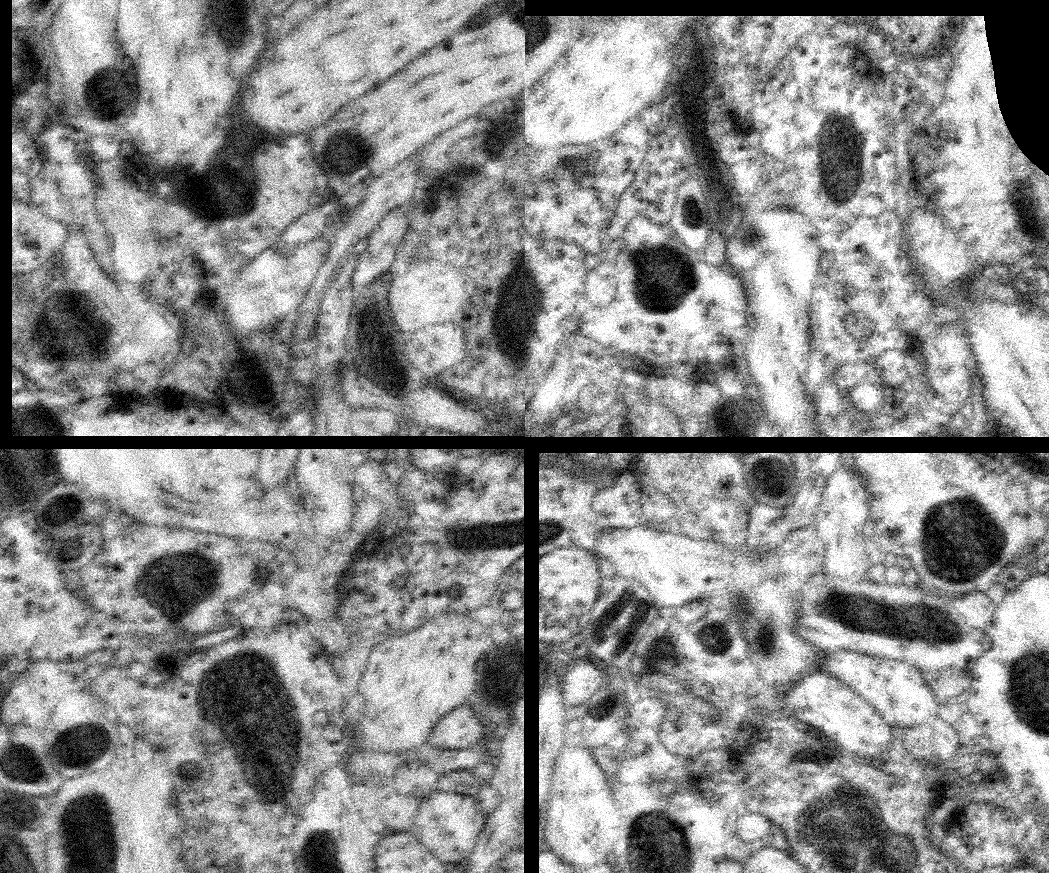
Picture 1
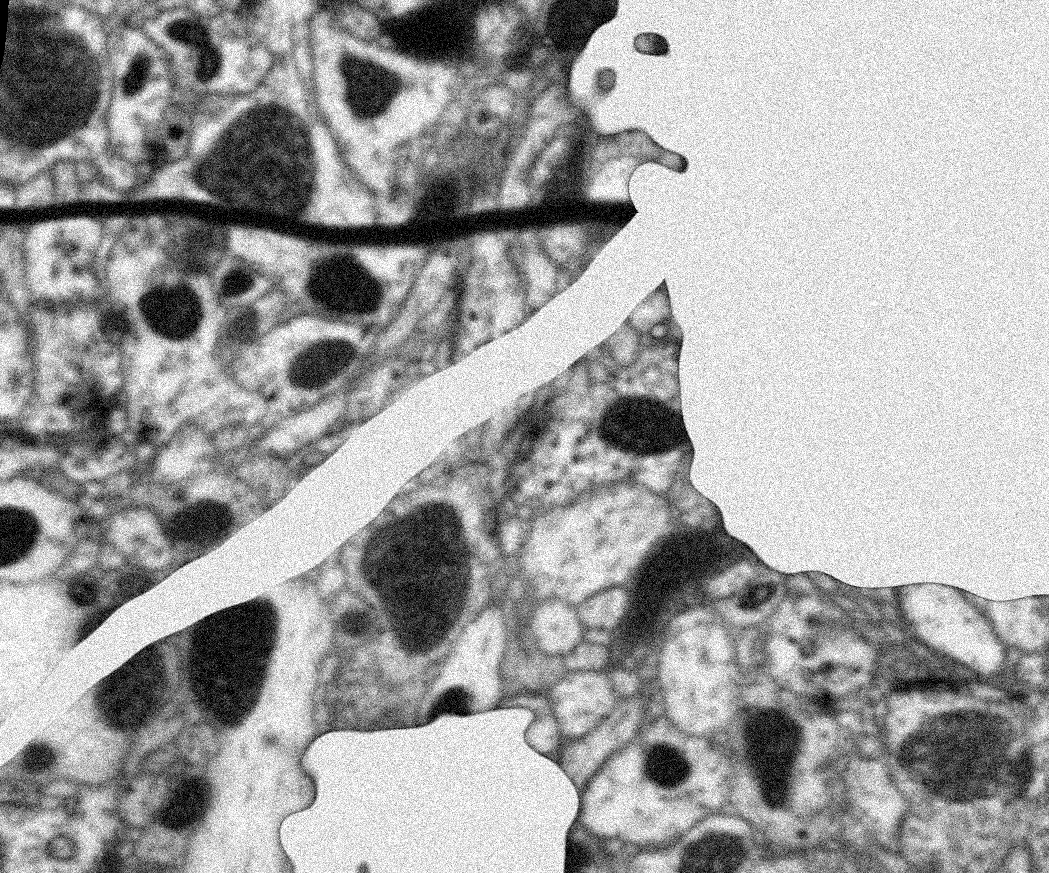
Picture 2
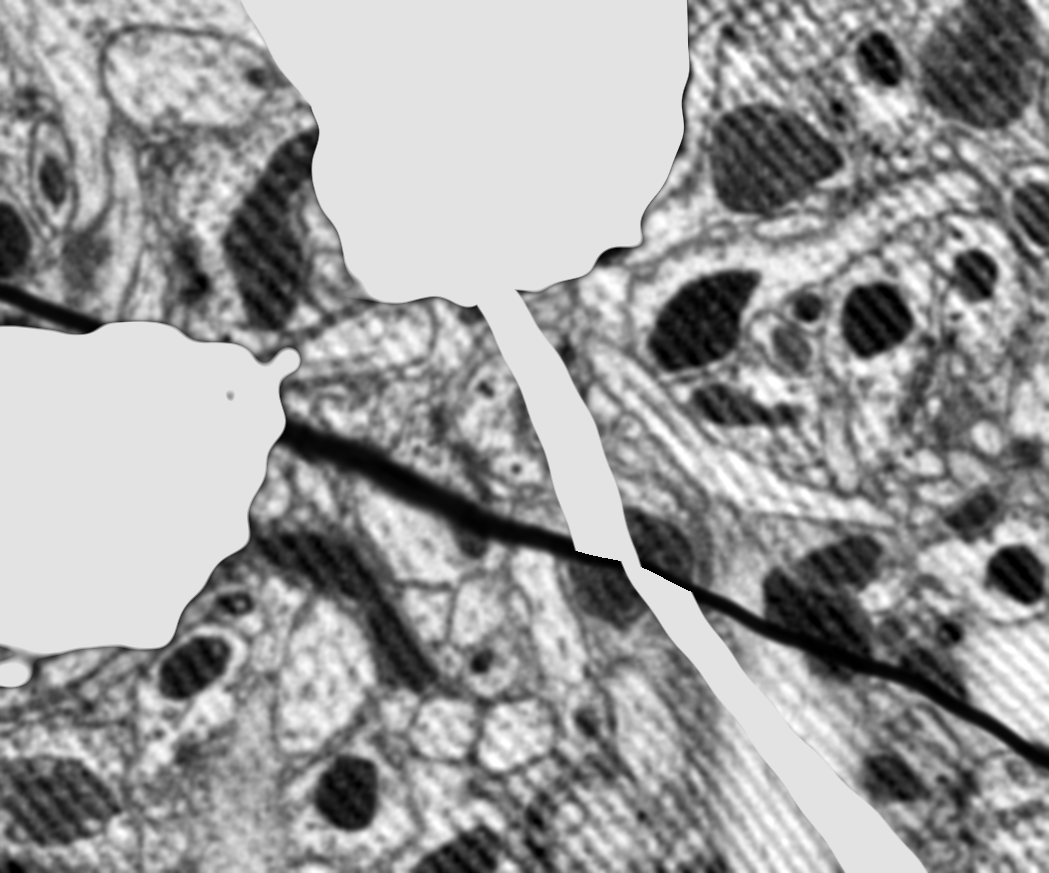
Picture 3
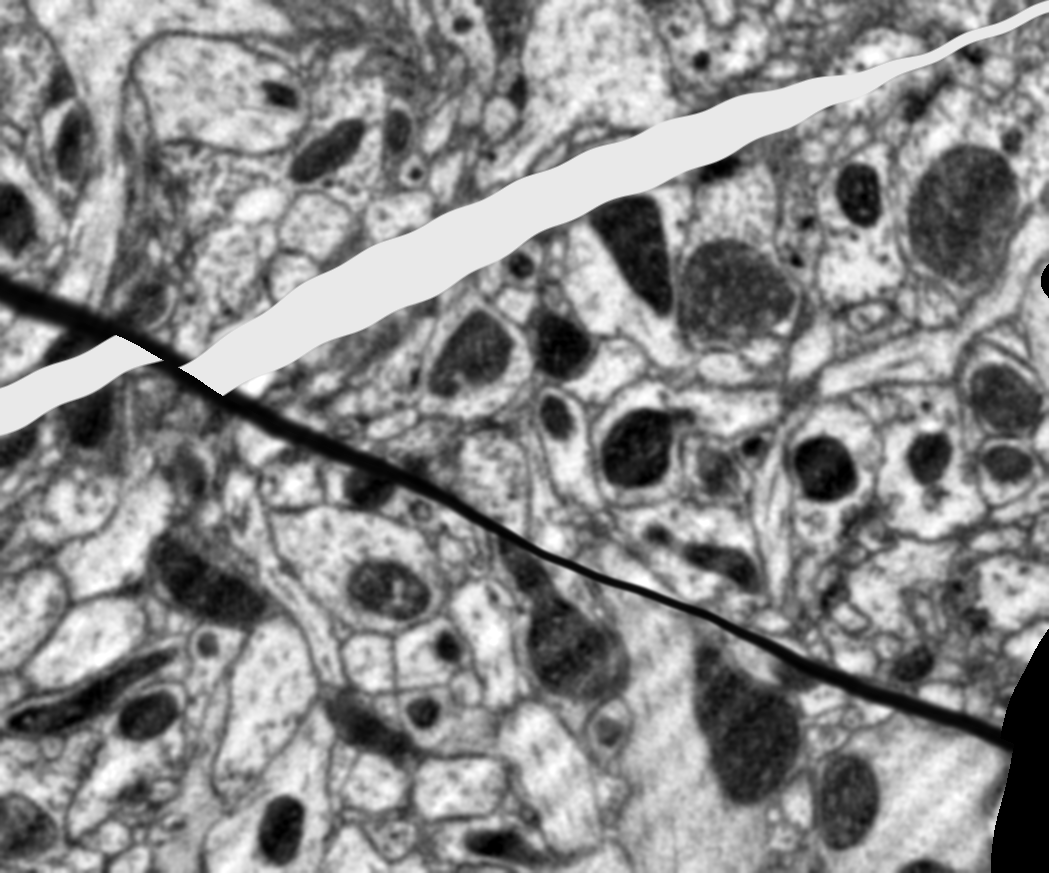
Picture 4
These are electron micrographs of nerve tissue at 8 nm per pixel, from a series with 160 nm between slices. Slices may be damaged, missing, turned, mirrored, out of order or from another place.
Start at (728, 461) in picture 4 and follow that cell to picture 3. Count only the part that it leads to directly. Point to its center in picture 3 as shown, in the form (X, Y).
(787, 348)

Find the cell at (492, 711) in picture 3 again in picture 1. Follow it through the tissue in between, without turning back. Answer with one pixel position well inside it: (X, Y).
(410, 872)

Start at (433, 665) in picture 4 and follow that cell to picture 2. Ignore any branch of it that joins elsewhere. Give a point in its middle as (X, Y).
(554, 628)

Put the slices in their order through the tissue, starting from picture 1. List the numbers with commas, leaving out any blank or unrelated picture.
1, 2, 3, 4

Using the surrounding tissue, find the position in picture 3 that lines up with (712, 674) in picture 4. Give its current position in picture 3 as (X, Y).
(774, 564)

